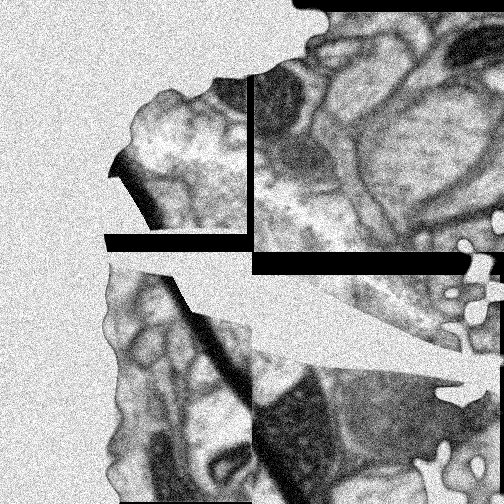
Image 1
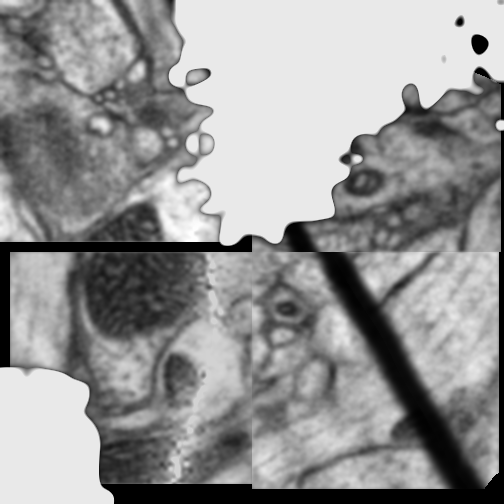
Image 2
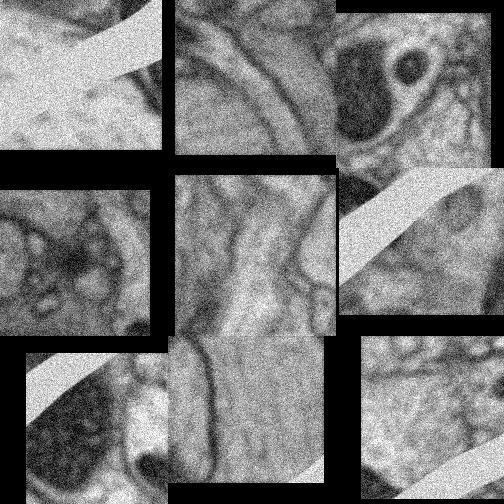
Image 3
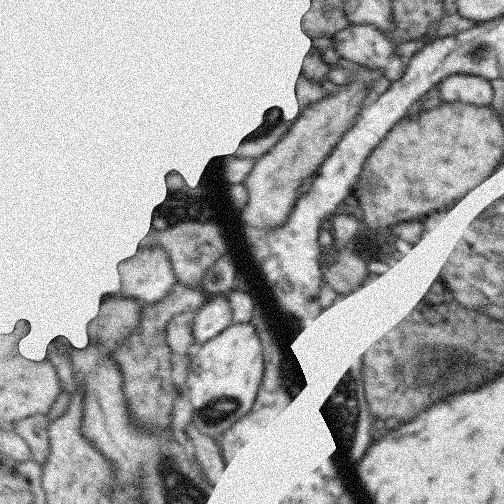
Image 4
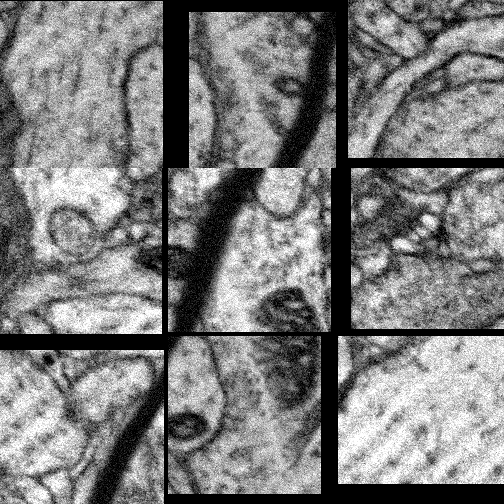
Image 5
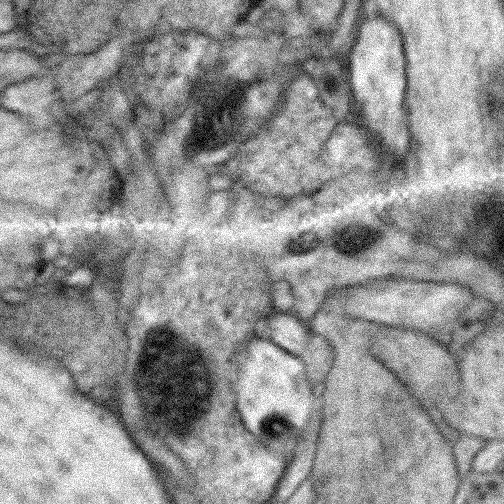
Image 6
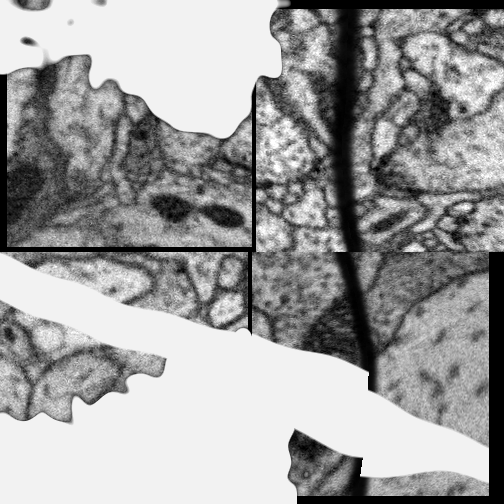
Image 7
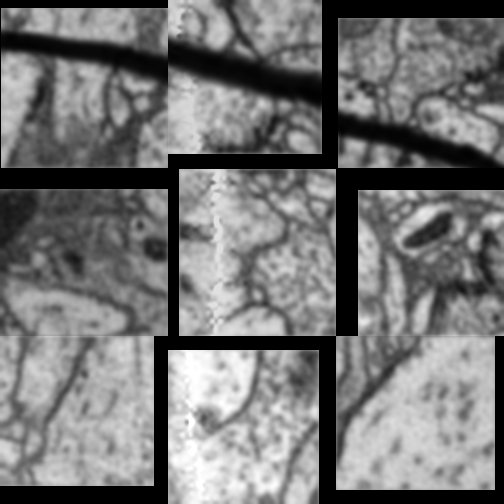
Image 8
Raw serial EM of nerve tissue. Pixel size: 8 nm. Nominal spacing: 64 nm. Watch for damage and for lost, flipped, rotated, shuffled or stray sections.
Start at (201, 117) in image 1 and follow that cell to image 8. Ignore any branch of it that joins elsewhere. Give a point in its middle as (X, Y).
(295, 205)

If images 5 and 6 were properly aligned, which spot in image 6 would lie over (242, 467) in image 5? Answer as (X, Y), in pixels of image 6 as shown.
(231, 470)

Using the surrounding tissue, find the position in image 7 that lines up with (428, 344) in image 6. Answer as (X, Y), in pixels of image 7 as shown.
(66, 364)

